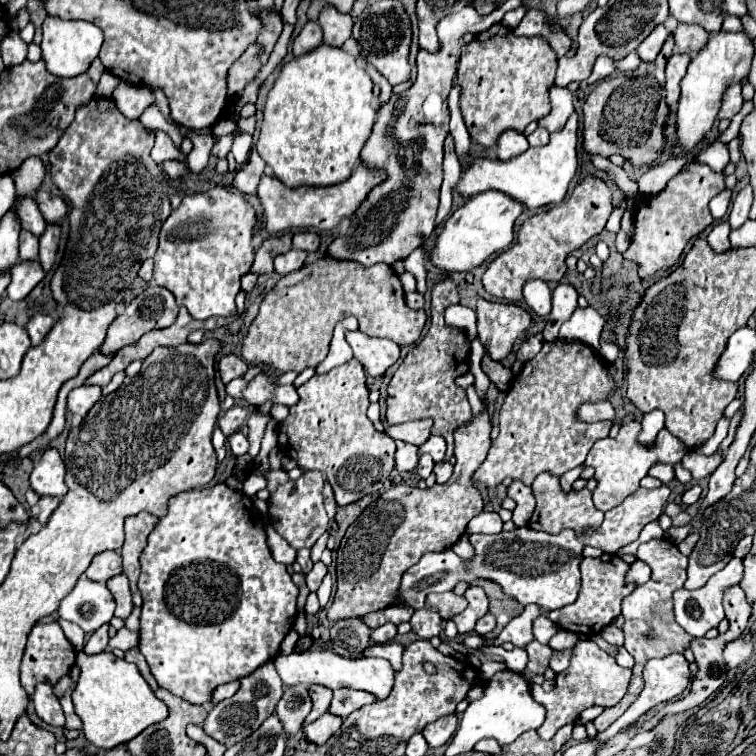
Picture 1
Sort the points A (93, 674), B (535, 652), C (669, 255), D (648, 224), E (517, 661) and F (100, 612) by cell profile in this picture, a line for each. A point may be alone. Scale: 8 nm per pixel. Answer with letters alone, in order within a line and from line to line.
A
B
C D
E
F

